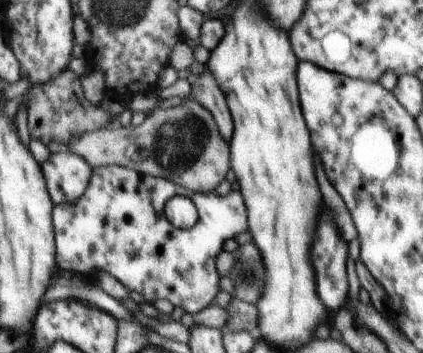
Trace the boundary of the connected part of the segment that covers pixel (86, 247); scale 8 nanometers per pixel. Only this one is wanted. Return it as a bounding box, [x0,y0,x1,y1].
[54,165,248,314]

